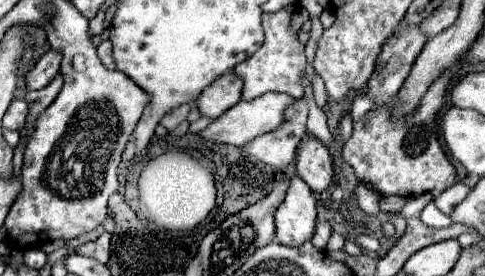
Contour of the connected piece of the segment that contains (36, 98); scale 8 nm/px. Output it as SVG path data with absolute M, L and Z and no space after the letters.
M56 75L56 79L54 79L48 87L44 87L44 89L40 89L40 91L28 91L28 93L24 95L24 101L26 101L28 107L30 107L30 113L28 113L28 123L30 123L28 133L32 133L34 121L36 121L38 115L56 99L56 95L60 93L60 89L62 89L62 75Z

